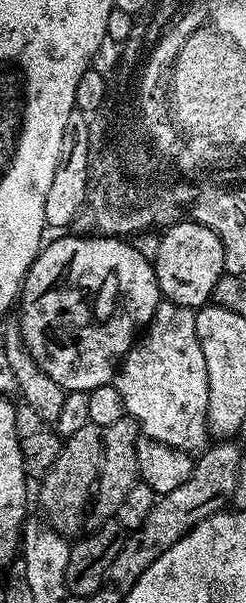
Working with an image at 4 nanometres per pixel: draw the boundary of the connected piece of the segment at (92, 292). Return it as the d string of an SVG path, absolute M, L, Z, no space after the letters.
M94 235L87 237L63 236L60 240L53 241L51 245L48 243L36 256L34 262L31 263L31 268L27 271L27 277L23 279L21 285L21 295L17 300L17 310L18 308L20 310L17 323L19 329L23 332L23 344L26 346L27 352L37 362L37 366L41 366L41 370L45 370L45 374L49 374L49 378L53 378L53 382L57 382L61 387L66 388L68 392L85 391L89 393L97 386L112 383L116 372L120 371L124 356L136 341L137 333L146 329L147 325L150 324L153 314L161 302L159 283L155 277L153 264L137 252L134 243L114 236Z

